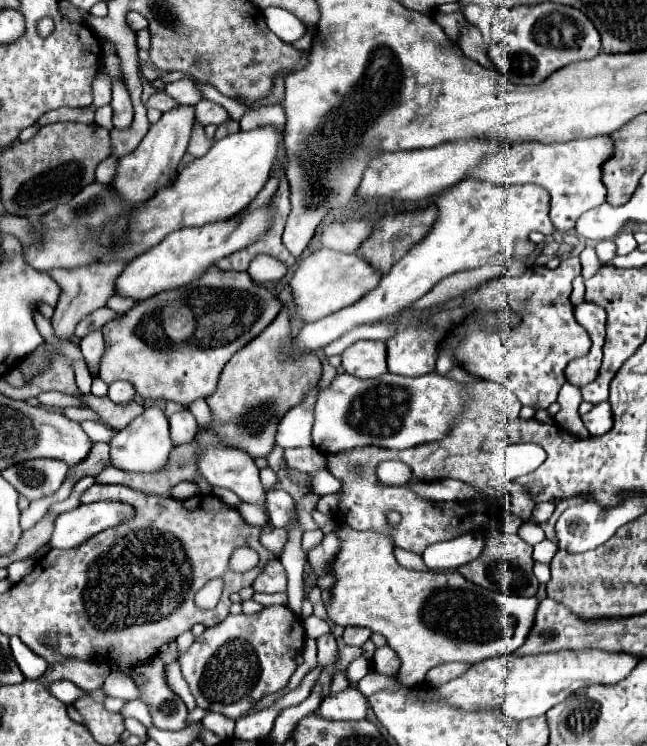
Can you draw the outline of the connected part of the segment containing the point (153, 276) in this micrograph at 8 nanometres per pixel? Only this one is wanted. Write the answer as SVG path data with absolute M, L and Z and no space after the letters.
M266 205L252 213L242 215L238 221L228 219L228 221L220 221L218 225L204 225L200 229L172 231L158 245L154 245L150 251L146 251L142 255L138 255L124 267L124 271L114 281L114 291L122 297L142 301L160 291L188 285L202 271L212 267L216 263L216 259L222 259L226 255L232 255L234 251L240 251L240 249L252 245L252 241L256 241L268 229L270 219L272 219L272 209L270 209L270 205Z

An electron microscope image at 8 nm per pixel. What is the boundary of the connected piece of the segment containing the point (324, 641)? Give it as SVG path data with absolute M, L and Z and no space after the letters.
M334 633L322 635L316 639L318 643L318 665L330 665L336 663L336 637Z

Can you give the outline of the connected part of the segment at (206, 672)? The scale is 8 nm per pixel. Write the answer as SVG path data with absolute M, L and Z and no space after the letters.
M284 605L264 607L254 615L228 615L220 625L206 629L204 635L194 641L184 655L180 655L182 675L190 685L190 691L196 697L198 705L208 705L210 711L218 711L230 719L240 719L252 711L260 699L278 693L288 685L294 671L298 669L296 657L304 649L304 637L306 631L300 623L300 617Z

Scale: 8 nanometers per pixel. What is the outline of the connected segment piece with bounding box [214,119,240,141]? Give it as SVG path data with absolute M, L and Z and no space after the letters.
M228 119L226 123L222 123L218 129L216 129L216 135L214 135L214 141L218 141L218 139L222 139L222 137L228 137L228 135L232 135L232 133L238 133L240 131L240 125L236 123L236 121L232 121L232 119Z

